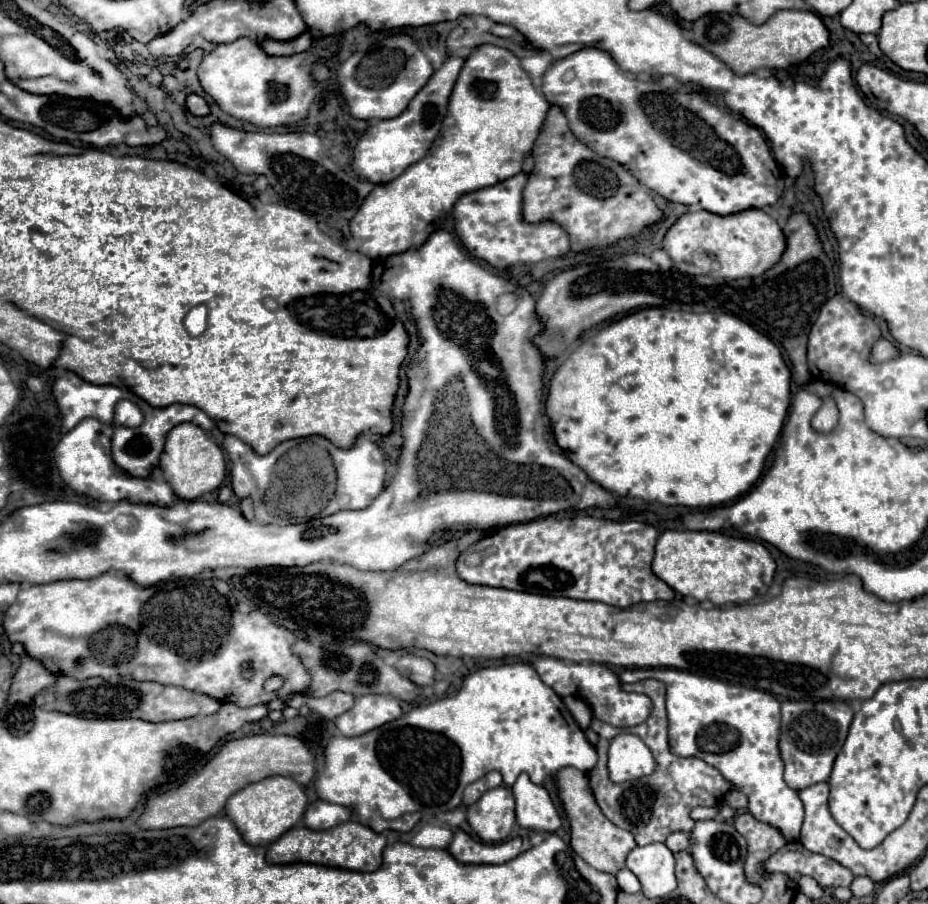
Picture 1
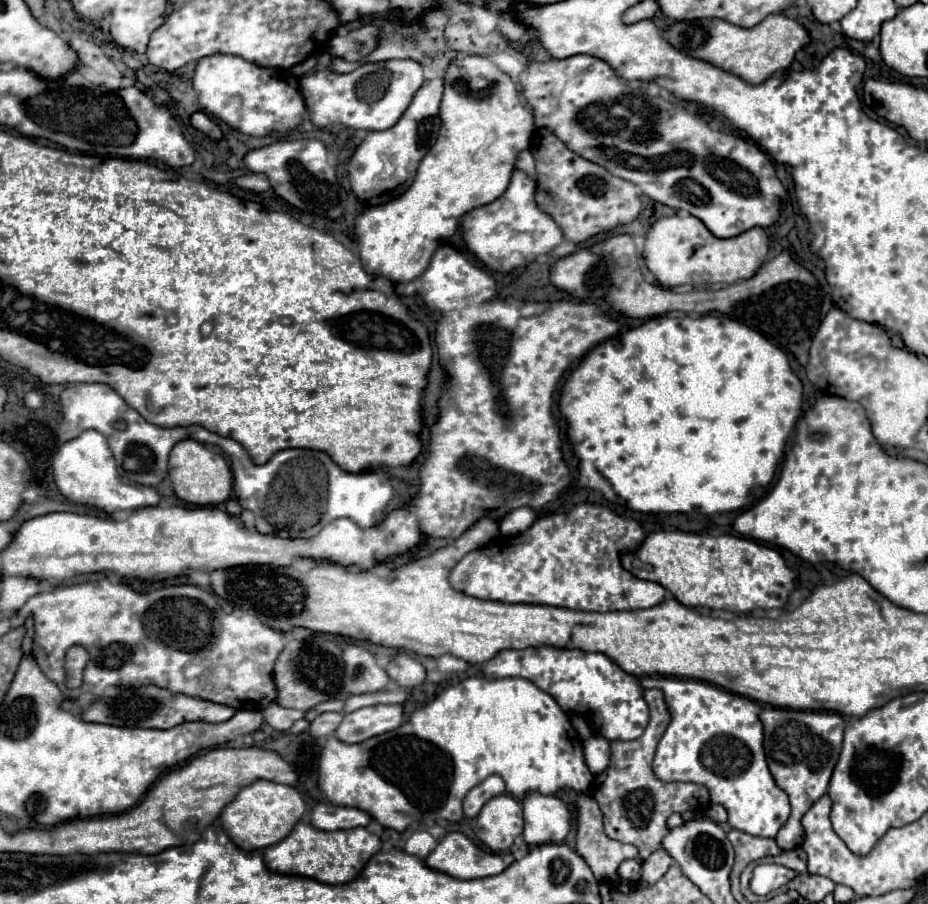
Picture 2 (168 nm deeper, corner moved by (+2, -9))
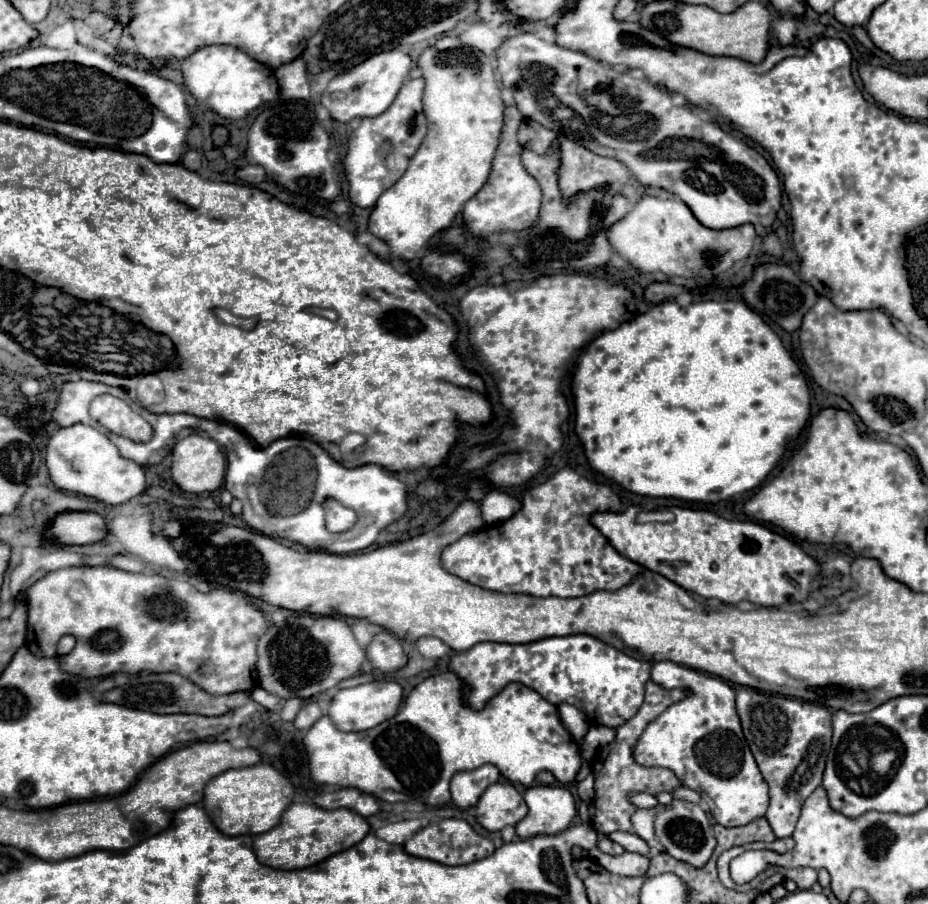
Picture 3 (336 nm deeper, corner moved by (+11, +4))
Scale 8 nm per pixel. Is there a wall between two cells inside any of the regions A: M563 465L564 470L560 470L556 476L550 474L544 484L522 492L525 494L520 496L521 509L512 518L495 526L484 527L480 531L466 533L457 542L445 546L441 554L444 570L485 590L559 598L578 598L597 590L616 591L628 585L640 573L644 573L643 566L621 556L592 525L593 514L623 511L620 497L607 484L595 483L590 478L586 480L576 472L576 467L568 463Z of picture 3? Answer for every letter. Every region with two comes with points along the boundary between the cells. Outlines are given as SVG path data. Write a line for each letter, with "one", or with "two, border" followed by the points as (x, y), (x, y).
A: one

